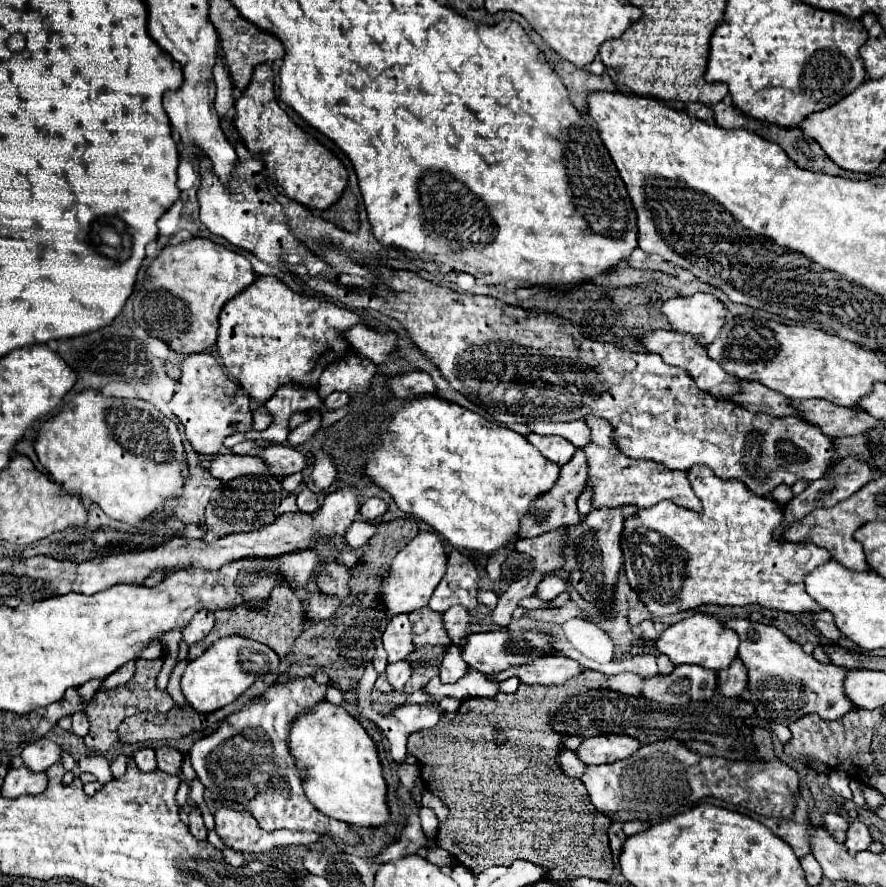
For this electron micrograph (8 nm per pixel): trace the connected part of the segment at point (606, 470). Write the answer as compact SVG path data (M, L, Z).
M586 418L588 426L592 428L592 444L584 448L588 464L590 464L590 478L594 480L594 496L592 504L594 508L612 508L612 506L622 506L622 504L636 504L642 508L654 506L660 500L672 500L680 506L686 506L690 510L700 512L702 502L696 498L692 492L688 472L684 470L670 470L664 464L652 462L652 460L632 460L626 456L618 444L612 440L614 428L608 420L604 418Z

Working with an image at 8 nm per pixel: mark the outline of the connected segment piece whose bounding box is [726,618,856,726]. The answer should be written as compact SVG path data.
M746 618L728 620L726 626L736 630L740 636L738 656L748 668L748 690L742 694L742 700L756 704L758 718L788 726L788 722L810 712L818 714L822 720L836 720L856 708L844 692L848 668L818 662L814 656L800 650L800 644L780 634L774 626L756 624Z

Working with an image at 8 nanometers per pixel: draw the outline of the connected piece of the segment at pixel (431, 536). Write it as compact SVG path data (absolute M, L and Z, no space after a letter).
M420 532L414 540L410 540L406 548L398 552L398 556L394 558L390 566L390 574L386 576L384 602L390 616L400 614L400 612L408 614L412 610L426 606L432 592L436 590L436 586L446 574L446 562L448 562L448 556L444 552L444 544L434 532Z

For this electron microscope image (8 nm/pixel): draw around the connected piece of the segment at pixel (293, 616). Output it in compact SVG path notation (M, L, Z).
M282 584L278 588L272 590L270 600L274 602L274 614L268 614L266 608L264 610L248 610L244 606L240 606L238 610L218 610L216 612L216 626L214 630L200 642L200 648L206 650L212 642L216 642L216 638L226 638L226 636L242 636L242 638L250 638L256 642L262 642L266 646L270 646L280 658L288 656L288 652L294 646L294 640L306 630L306 614L302 608L302 602L298 600L298 596L292 592L292 588L288 584Z

